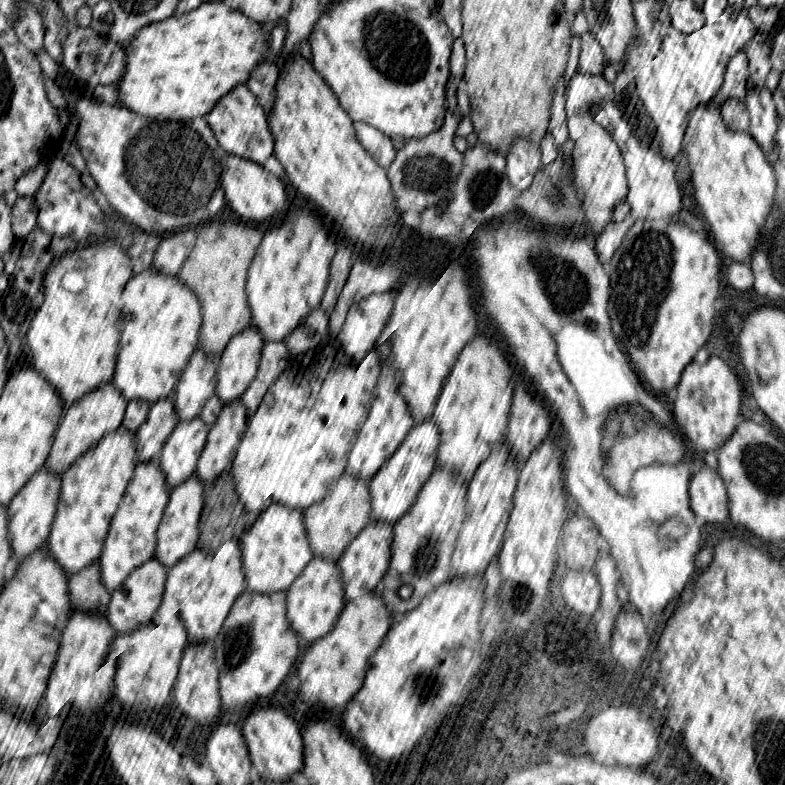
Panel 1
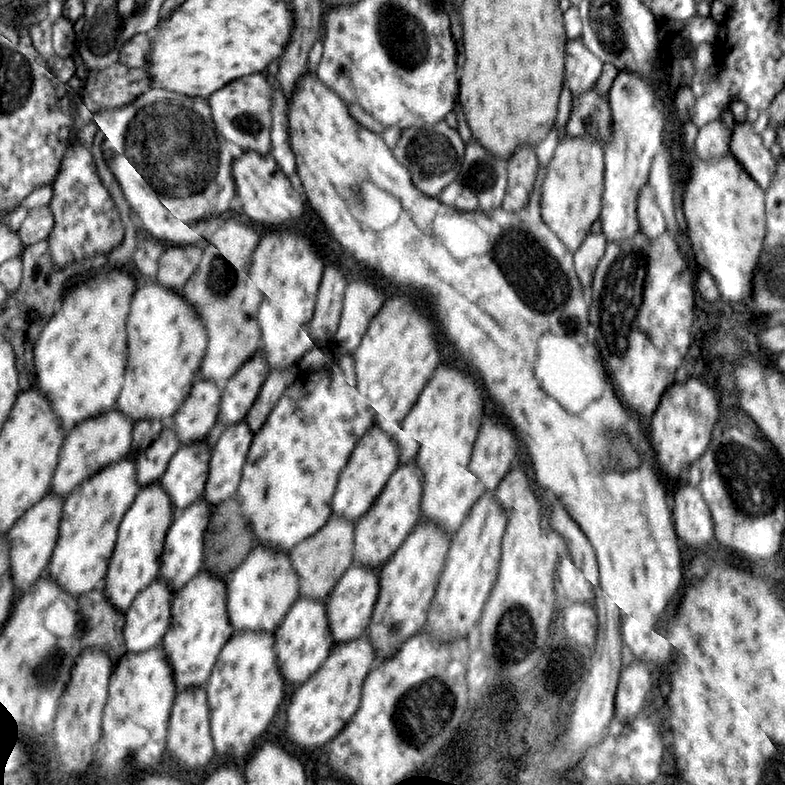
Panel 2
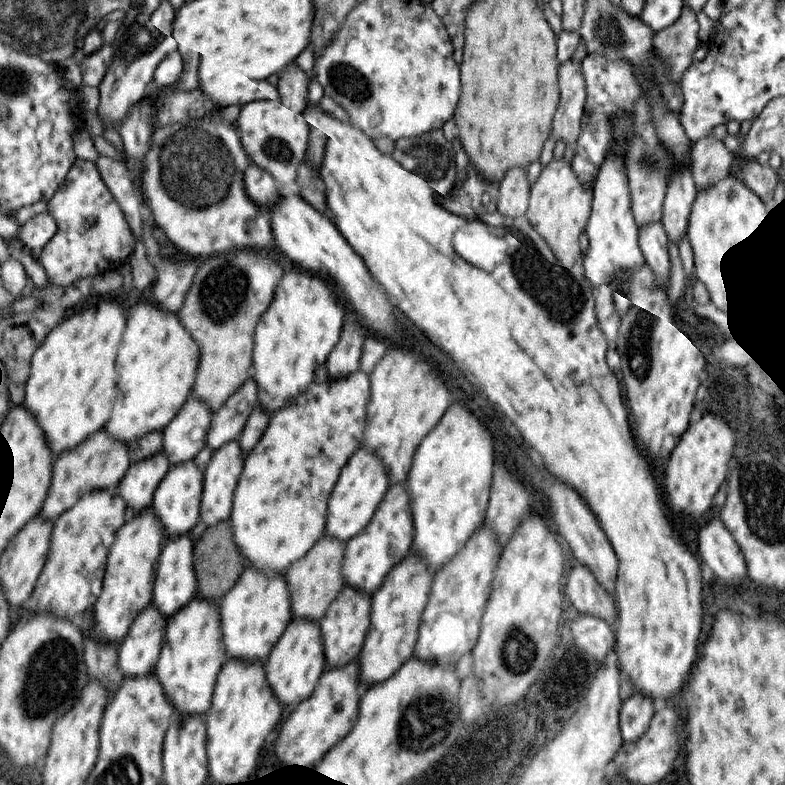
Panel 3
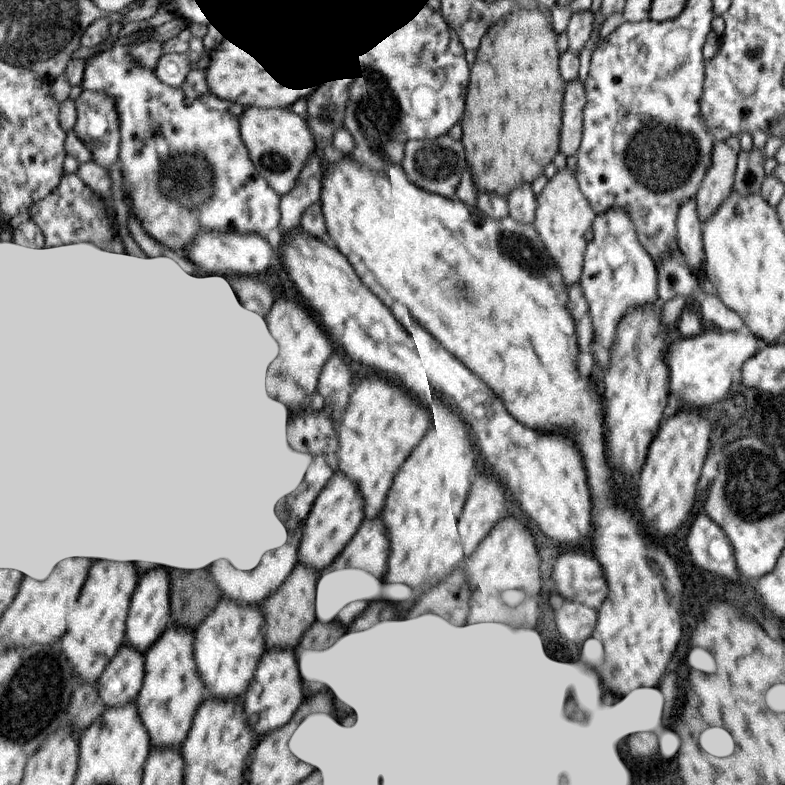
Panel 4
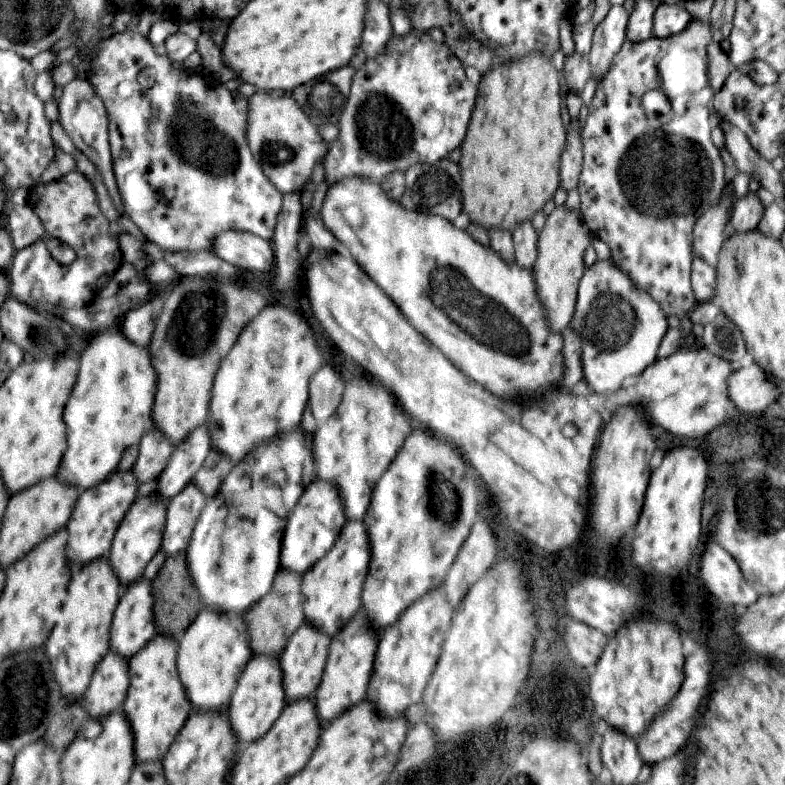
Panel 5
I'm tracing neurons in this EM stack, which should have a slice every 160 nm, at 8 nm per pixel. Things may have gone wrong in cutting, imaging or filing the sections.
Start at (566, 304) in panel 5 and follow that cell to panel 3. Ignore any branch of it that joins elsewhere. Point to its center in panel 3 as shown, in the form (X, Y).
(558, 207)

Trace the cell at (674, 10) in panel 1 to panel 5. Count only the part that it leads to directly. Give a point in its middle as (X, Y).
(668, 19)

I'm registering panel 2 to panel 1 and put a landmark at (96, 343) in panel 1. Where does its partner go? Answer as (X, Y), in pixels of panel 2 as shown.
(114, 342)

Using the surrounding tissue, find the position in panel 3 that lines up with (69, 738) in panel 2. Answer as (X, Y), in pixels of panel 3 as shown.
(74, 738)

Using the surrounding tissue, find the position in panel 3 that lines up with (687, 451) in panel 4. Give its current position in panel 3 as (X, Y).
(705, 475)

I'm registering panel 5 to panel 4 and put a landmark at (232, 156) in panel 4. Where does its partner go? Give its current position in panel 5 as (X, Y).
(228, 141)

